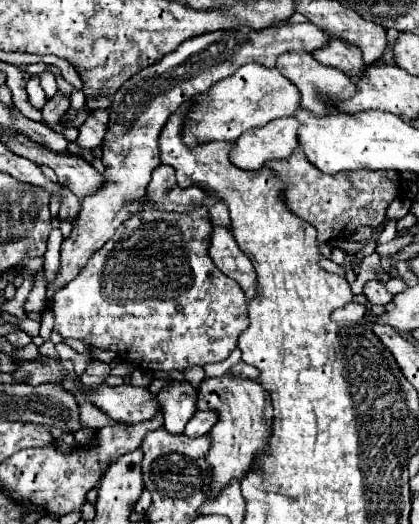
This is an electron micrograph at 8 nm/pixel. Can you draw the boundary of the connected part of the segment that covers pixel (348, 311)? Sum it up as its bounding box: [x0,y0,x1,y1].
[333,303,367,323]

